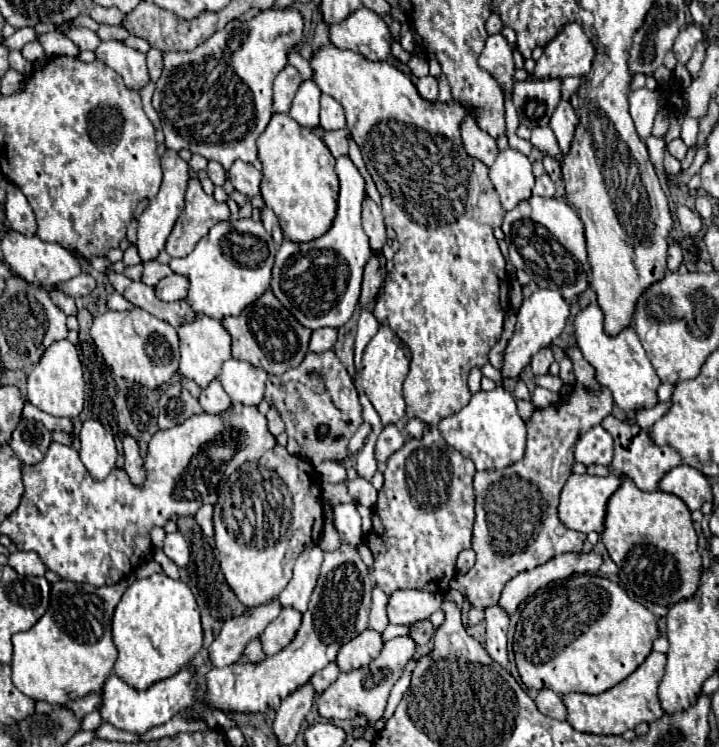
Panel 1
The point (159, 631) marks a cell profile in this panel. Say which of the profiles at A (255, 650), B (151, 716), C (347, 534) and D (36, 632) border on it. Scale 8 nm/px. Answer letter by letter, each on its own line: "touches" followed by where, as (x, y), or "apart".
A: apart
B: touches (149, 685)
C: apart
D: touches (112, 636)

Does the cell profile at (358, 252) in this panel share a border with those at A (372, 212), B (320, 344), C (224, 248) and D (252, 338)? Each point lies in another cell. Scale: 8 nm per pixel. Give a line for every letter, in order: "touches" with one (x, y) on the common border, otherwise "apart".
A: touches (363, 227)
B: touches (325, 327)
C: touches (271, 270)
D: touches (289, 311)

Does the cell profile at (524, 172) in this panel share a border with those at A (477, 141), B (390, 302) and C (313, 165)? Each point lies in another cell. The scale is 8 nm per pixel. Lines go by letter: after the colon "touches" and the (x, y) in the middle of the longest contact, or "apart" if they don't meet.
A: touches (495, 159)
B: touches (495, 190)
C: apart

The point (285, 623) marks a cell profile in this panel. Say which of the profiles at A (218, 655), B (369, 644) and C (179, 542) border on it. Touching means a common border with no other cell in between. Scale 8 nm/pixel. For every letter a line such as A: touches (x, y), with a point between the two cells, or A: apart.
A: touches (270, 622)
B: apart
C: apart

